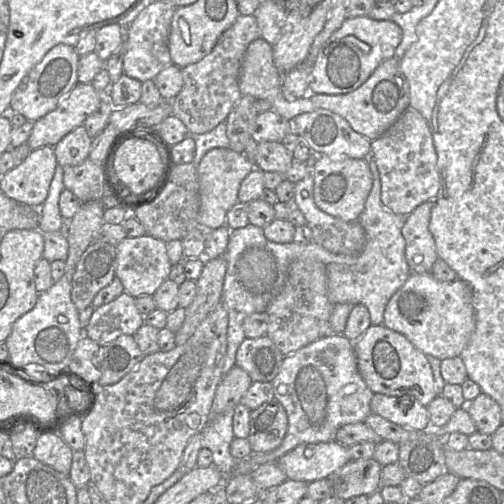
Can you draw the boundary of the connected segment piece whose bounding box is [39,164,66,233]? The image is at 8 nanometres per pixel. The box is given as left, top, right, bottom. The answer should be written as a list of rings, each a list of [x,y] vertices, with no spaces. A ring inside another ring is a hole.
[[[57,165],[48,196],[39,208],[39,230],[42,233],[65,231],[66,221],[60,214],[59,199],[65,189],[63,183],[64,167]]]

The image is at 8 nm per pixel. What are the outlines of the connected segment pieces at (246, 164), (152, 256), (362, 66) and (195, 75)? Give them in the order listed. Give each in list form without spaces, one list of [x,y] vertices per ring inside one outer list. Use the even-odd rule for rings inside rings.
[[[213,148],[201,159],[198,169],[200,212],[199,225],[204,230],[213,230],[226,225],[228,211],[238,202],[241,182],[254,169],[255,163],[243,152],[230,148]]]
[[[149,235],[126,237],[116,246],[115,276],[121,281],[124,292],[134,298],[153,296],[160,285],[169,278],[172,268],[166,252],[166,243]]]
[[[368,16],[346,18],[343,24],[341,25],[341,27],[338,30],[336,30],[330,36],[330,38],[326,41],[326,43],[320,48],[318,55],[316,57],[316,60],[313,64],[313,67],[310,71],[308,93],[309,94],[338,95],[338,94],[347,94],[356,90],[372,75],[372,73],[383,61],[395,57],[396,48],[401,43],[402,39],[403,39],[403,32],[401,27],[395,22],[393,22],[392,20],[374,20]]]
[[[240,15],[223,32],[212,51],[199,62],[182,68],[183,86],[171,100],[172,115],[181,120],[189,135],[211,131],[226,121],[230,111],[241,98],[240,67],[248,45],[261,37],[254,15]]]

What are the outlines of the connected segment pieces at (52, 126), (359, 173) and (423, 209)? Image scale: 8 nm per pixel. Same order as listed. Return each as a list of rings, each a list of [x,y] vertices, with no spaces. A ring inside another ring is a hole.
[[[77,83],[72,90],[65,95],[57,107],[33,122],[33,128],[27,144],[33,149],[44,146],[55,146],[64,136],[75,128],[84,124],[85,120],[92,115],[103,101],[103,94],[98,92],[91,83]]]
[[[322,155],[315,163],[314,201],[323,212],[345,222],[359,219],[365,208],[365,203],[373,185],[373,176],[368,159],[330,158]]]
[[[434,200],[417,206],[406,219],[402,235],[406,242],[405,256],[410,273],[430,273],[438,258],[434,237],[429,231]]]

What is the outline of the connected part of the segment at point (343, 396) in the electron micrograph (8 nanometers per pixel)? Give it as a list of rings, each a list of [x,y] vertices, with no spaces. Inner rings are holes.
[[[343,334],[317,341],[286,355],[277,376],[271,382],[274,399],[285,408],[288,430],[281,445],[264,453],[251,453],[236,461],[229,477],[250,474],[267,462],[276,462],[299,445],[335,441],[338,429],[346,424],[364,422],[372,413],[373,392],[362,378],[357,365],[354,343]]]

